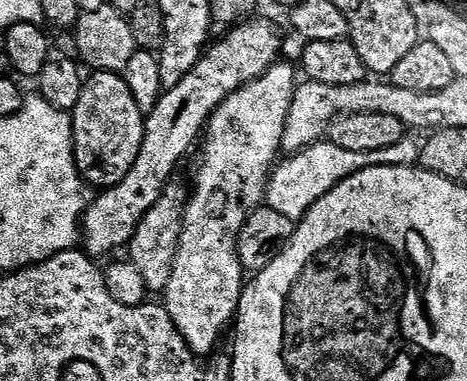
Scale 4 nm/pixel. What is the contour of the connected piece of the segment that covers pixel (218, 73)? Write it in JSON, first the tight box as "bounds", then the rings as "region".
{"bounds":[83,17,281,256],"region":[[[250,17],[236,24],[228,33],[222,34],[225,36],[217,44],[214,42],[202,54],[201,59],[191,69],[191,73],[187,73],[187,77],[183,77],[183,81],[179,81],[179,85],[168,88],[162,94],[158,103],[154,105],[153,110],[148,112],[145,120],[145,140],[131,173],[127,173],[127,177],[123,177],[123,181],[117,186],[102,190],[98,194],[101,196],[98,199],[96,196],[85,210],[83,216],[83,247],[90,256],[109,255],[112,251],[119,250],[120,247],[122,250],[132,241],[139,221],[143,221],[143,217],[151,209],[151,205],[155,205],[155,201],[159,201],[159,197],[164,193],[166,187],[170,186],[172,179],[169,178],[172,177],[177,162],[184,157],[189,142],[197,134],[197,138],[202,134],[203,128],[208,124],[209,118],[217,110],[219,104],[231,93],[247,86],[251,80],[264,75],[270,67],[278,62],[279,56],[277,54],[281,51],[281,35],[277,32],[275,24],[257,18]]]}

